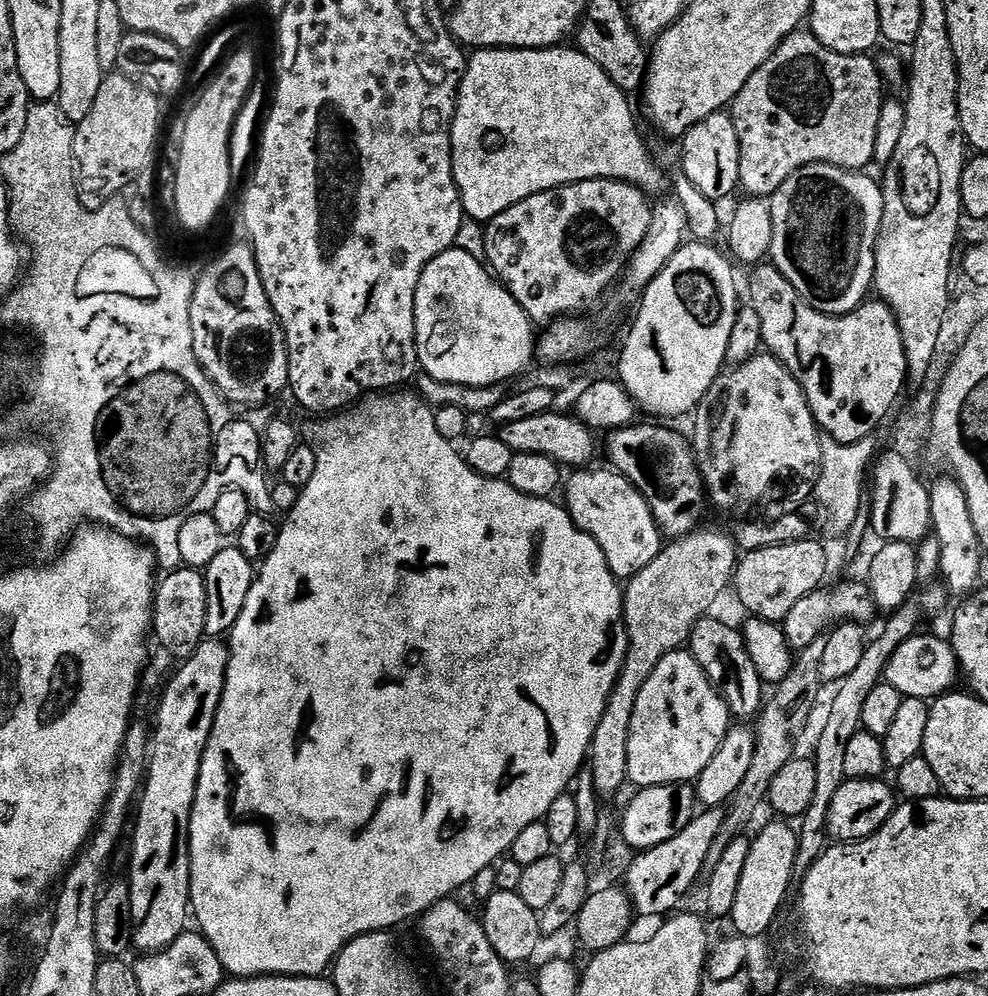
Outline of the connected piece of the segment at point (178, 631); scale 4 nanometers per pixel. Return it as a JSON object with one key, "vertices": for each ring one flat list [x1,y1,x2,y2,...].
{"vertices":[[181,566,159,581,153,595,153,635,177,659,183,662,194,654,205,639,206,586,199,569]]}

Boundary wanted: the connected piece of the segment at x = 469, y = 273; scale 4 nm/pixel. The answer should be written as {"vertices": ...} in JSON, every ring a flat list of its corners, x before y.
{"vertices":[[453,246,442,254,438,254,438,258,434,258,426,266,426,270,422,270,422,278,418,282,416,301,414,302,414,318,416,319,416,358,423,375,434,378,438,382,457,384,458,386,466,386,467,388,494,388,504,386,507,385,507,380,512,380,515,376,522,375,531,364,534,364,534,353,536,351,538,336,534,331,532,320,526,314,526,310,522,310,522,306,508,293,507,288,485,267,481,257,479,255,476,255,477,257,471,256,466,249,460,247,461,246]]}

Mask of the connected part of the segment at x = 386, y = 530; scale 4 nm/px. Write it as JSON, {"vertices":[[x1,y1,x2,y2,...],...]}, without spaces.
{"vertices":[[385,390,385,391,383,391,383,392,374,392,374,393,371,393,371,394,369,394,369,395,367,395,367,396,365,396,365,397,363,397,363,398,361,398,361,399,359,399,359,400,357,400,357,401,356,401,356,403,355,403,355,404,353,404,353,405,351,405,351,406,349,406,349,407,347,407,347,408,345,408,345,409,343,409,343,410,341,410,341,411,339,411,339,412,337,412,337,413,335,413,335,414,328,414,328,415,325,415,325,416,324,416,324,417,323,417,323,418,320,418,320,419,317,419,317,420,320,420,320,421,318,421,318,422,317,422,317,424,316,424,316,425,314,425,314,426,313,426,313,428,308,428,308,429,306,429,306,430,305,430,305,432,304,432,304,429,303,429,303,432,302,432,302,436,303,436,303,439,304,439,304,440,305,440,305,441,306,441,306,442,307,442,307,444,309,444,309,446,311,446,311,448,312,448,312,449,313,449,313,450,314,450,314,458,318,458,318,463,317,463,317,466,316,466,316,468,315,468,315,470,314,470,314,478,310,478,310,482,306,482,306,486,305,486,305,487,304,487,304,488,302,488,302,489,299,489,299,492,298,492,298,495,297,495,297,496,300,496,300,497,298,497,298,498,297,498,297,500,296,500,296,505,294,505,294,506,293,506,293,508,292,508,292,509,290,509,290,510,289,510,289,512,288,512,288,517,286,517,286,518,285,518,285,520,284,520,284,522,283,522,283,521,282,521,282,523,281,523,281,524,280,524,280,525,279,525,279,532,278,532,278,534,277,534,277,541,276,541,276,543,275,543,275,545,274,545,274,550,272,550,272,551,270,551,270,554,269,554,269,556,268,556,268,557,266,557,266,558,265,558,265,559,264,559,264,560,263,560,263,561,262,561,262,563,261,563,261,564,260,564,260,565,259,565,259,568,258,568,258,571,257,571,257,574,256,574,256,580,255,580,255,582,254,582,254,583,252,583,252,585,251,585,251,586,250,586,250,595,249,595,249,596,247,596,247,597,246,597,246,606,242,606,242,614,238,614,238,622,237,622,237,623,236,623,236,625,234,625,234,627,232,627,232,631,231,631,231,633,230,633,230,635,229,635,229,636,228,636,228,637,227,637,227,640,226,640,226,643,227,643,227,645,228,645,228,653,229,653,229,654,230,654,230,662,229,662,229,663,228,663,228,665,227,665,227,666,226,666,226,682,225,682,225,683,224,683,224,689,223,689,223,690,222,690,222,702,221,702,221,703,220,703,220,705,219,705,219,706,218,706,218,714,217,714,217,715,216,715,216,717,215,717,215,718,214,718,214,726,213,726,213,727,212,727,212,729,211,729,211,730,210,730,210,738,209,738,209,739,208,739,208,741,207,741,207,742,206,742,206,750,205,750,205,751,204,751,204,753,203,753,203,754,202,754,202,770,201,770,201,771,200,771,200,773,199,773,199,774,198,774,198,790,197,790,197,791,196,791,196,797,195,797,195,798,194,798,194,810,193,810,193,811,192,811,192,813,191,813,191,814,190,814,190,830,189,830,189,831,188,831,188,853,189,853,189,854,190,854,190,898,191,898,191,899,192,899,192,906,191,906,191,909,190,909,190,912,191,912,191,915,192,915,192,916,193,916,193,917,194,917,194,924,195,924,195,927,196,927,196,928,197,928,197,929,198,929,198,931,199,931,199,933,200,933,200,935,201,935,201,936,204,936,204,937,205,937,205,938,206,938,206,939,207,939,207,940,208,940,208,941,209,941,209,942,210,942,210,946,214,946,214,954,218,954,218,962,222,962,222,966,223,966,223,967,224,967,224,970,225,970,225,973,227,973,227,975,228,975,228,976,229,976,229,977,232,977,232,978,247,978,247,977,249,977,249,976,315,976,315,977,317,977,317,978,320,978,320,977,323,977,323,976,324,976,324,975,325,975,325,973,327,973,327,972,328,972,328,971,329,971,329,969,331,969,331,968,332,968,332,967,333,967,333,964,334,964,334,961,335,961,335,959,336,959,336,957,337,957,337,956,339,956,339,955,340,955,340,952,341,952,341,950,342,950,342,949,343,949,343,948,345,948,345,947,346,947,346,945,347,945,347,944,348,944,348,943,349,943,349,942,351,942,351,941,352,941,352,940,353,940,353,939,354,939,354,938,358,938,358,937,359,937,359,936,365,936,365,935,366,935,366,933,367,933,367,932,383,932,383,931,385,931,385,930,396,930,396,927,398,927,398,926,399,926,399,924,404,924,404,923,406,923,406,922,407,922,407,920,412,920,412,919,413,919,413,920,412,920,412,921,415,921,415,920,416,920,416,919,417,919,417,918,419,918,419,917,421,917,421,916,423,916,423,915,424,915,424,913,425,913,425,912,428,912,428,911,430,911,430,910,431,910,431,909,432,909,432,907,433,907,433,906,435,906,435,904,437,904,437,903,438,903,438,902,439,902,439,901,440,901,440,900,447,900,447,899,449,899,449,897,451,897,451,896,452,896,452,895,453,895,453,894,456,894,456,891,458,891,458,890,459,890,459,888,464,888,464,887,466,887,466,886,467,886,467,884,468,884,468,883,470,883,470,882,471,882,471,880,472,880,472,879,474,879,474,878,475,878,475,876,480,876,480,875,482,875,482,874,483,874,483,872,484,872,484,871,486,871,486,870,487,870,487,868,488,868,488,867,489,867,489,868,488,868,488,871,489,871,489,869,491,869,491,868,492,868,492,867,493,867,493,865,495,865,495,864,496,864,496,863,497,863,497,861,499,861,499,860,500,860,500,859,501,859,501,857,503,857,503,856,504,856,504,855,505,855,505,853,507,853,507,852,508,852,508,851,509,851,509,849,511,849,511,847,512,847,512,843,513,843,513,842,514,842,514,838,518,838,518,834,522,834,522,830,526,830,526,826,530,826,530,825,531,825,531,824,539,824,539,823,541,823,541,821,543,821,543,819,544,819,544,815,546,815,546,814,547,814,547,813,548,813,548,811,549,811,549,810,550,810,550,806,551,806,551,805,552,805,552,804,553,804,553,803,554,803,554,798,558,798,558,797,559,797,559,796,563,796,563,795,565,795,565,793,567,793,567,792,568,792,568,791,569,791,569,788,570,788,570,785,571,785,571,784,572,784,572,783,573,783,573,781,575,781,575,779,576,779,576,775,578,775,578,774,579,774,579,772,580,772,580,769,581,769,581,768,583,768,583,767,585,767,585,764,586,764,586,761,587,761,587,759,588,759,588,749,589,749,589,748,591,748,591,747,592,747,592,739,593,739,593,738,594,738,594,730,598,730,598,722,599,722,599,721,600,721,600,719,601,719,601,718,602,718,602,710,604,710,604,709,605,709,605,708,606,708,606,702,607,702,607,701,608,701,608,699,609,699,609,698,610,698,610,690,612,690,612,689,613,689,613,688,614,688,614,682,616,682,616,681,617,681,617,680,618,680,618,674,619,674,619,673,620,673,620,670,621,670,621,668,622,668,622,662,623,662,623,661,624,661,624,658,625,658,625,652,626,652,626,650,627,650,627,649,628,649,628,632,627,632,627,631,626,631,626,630,625,630,625,629,624,629,624,593,623,593,623,591,622,591,622,584,621,584,621,581,620,581,620,580,619,580,619,579,618,579,618,578,617,578,617,576,615,576,615,575,614,575,614,573,613,573,613,572,612,572,612,571,611,571,611,570,610,570,610,566,609,566,609,565,608,565,608,563,607,563,607,562,606,562,606,554,602,554,602,550,601,550,601,549,600,549,600,547,599,547,599,546,598,546,598,542,597,542,597,541,596,541,596,539,595,539,595,538,593,538,593,536,591,536,591,535,590,535,590,534,586,534,586,533,585,533,585,532,583,532,583,531,582,531,582,530,581,530,581,529,580,529,580,527,578,527,578,526,577,526,577,525,576,525,576,523,574,523,574,521,573,521,573,520,572,520,572,518,571,518,571,516,569,516,569,515,568,515,568,509,567,509,567,507,564,507,564,506,561,506,561,505,560,505,560,508,559,508,559,506,558,506,558,505,556,505,556,504,555,504,555,503,556,503,556,502,557,502,557,501,556,501,556,500,555,500,555,499,552,499,552,498,549,498,549,499,546,499,546,500,543,500,543,499,542,499,542,498,534,498,534,497,533,497,533,496,527,496,527,495,526,495,526,494,522,494,522,493,521,493,521,492,519,492,519,491,518,491,518,490,514,490,514,486,510,486,510,485,509,485,509,484,508,484,508,482,507,482,507,479,504,479,504,478,501,478,501,479,499,479,499,480,491,480,491,479,490,479,490,478,486,478,486,477,485,477,485,476,483,476,483,475,482,475,482,474,478,474,478,473,477,473,477,472,475,472,475,471,474,471,474,470,470,470,470,466,469,466,469,465,468,465,468,464,467,464,467,462,466,462,466,461,464,461,464,458,463,458,463,455,461,455,461,453,460,453,460,452,459,452,459,451,457,451,457,452,455,452,455,450,454,450,454,449,452,449,452,448,455,448,455,447,454,447,454,444,453,444,453,441,450,441,450,440,447,440,447,439,446,439,446,438,444,438,444,437,443,437,443,436,442,436,442,434,440,434,440,433,439,433,439,432,438,432,438,427,437,427,437,426,436,426,436,425,435,425,435,416,436,416,436,413,435,413,435,411,433,411,433,409,432,409,432,408,431,408,431,407,430,407,430,405,429,405,429,403,428,403,428,401,427,401,427,400,425,400,425,399,424,399,424,397,423,397,423,396,421,396,421,395,419,395,419,394,417,394,417,393,416,393,416,392,415,392,415,391,412,391,412,392,413,392,413,393,412,393,412,392,404,392,404,391,408,391,408,390]]}

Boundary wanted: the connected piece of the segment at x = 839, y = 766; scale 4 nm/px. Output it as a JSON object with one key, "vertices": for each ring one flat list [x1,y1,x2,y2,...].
{"vertices":[[928,582,923,585,922,590,915,593,914,598,909,598,901,608,896,609,887,617,884,629,880,632,880,637,876,641,869,643,864,649,862,659,858,666,854,666,854,671,846,674,844,680,835,685,836,693,832,696,832,705,828,708,828,717,824,720,824,725,820,728,820,737,816,740,816,779,814,798,810,801,810,806,804,811,802,819,798,824,798,835,800,837,800,849,796,854,797,873,807,872,808,867,824,853,826,847,826,827,828,825,828,810,830,802,834,800,834,794,838,794,838,786,845,782,846,770,846,746,854,734,861,731,864,722,864,706,866,698,881,683,884,675,884,667,888,665,894,650,902,646,912,636,921,631,920,623,924,620,924,612,928,616,936,616,948,604,950,593,943,583]]}

